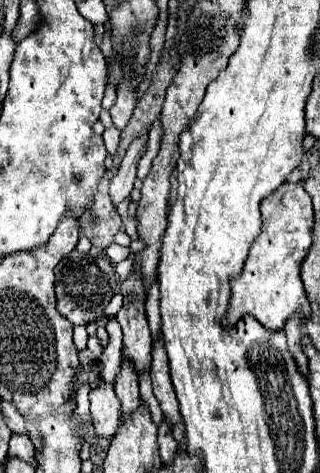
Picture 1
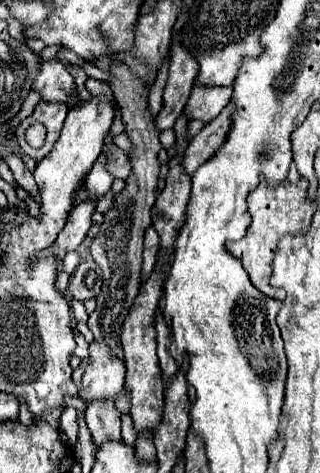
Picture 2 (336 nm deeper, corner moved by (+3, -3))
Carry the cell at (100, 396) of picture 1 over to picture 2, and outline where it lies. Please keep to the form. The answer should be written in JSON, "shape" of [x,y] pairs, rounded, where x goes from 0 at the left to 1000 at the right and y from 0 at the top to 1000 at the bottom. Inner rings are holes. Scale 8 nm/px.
{"shape":[[[281,725],[281,776],[256,793],[250,844],[263,852],[363,848],[388,818],[388,763],[356,759],[331,729]]]}

